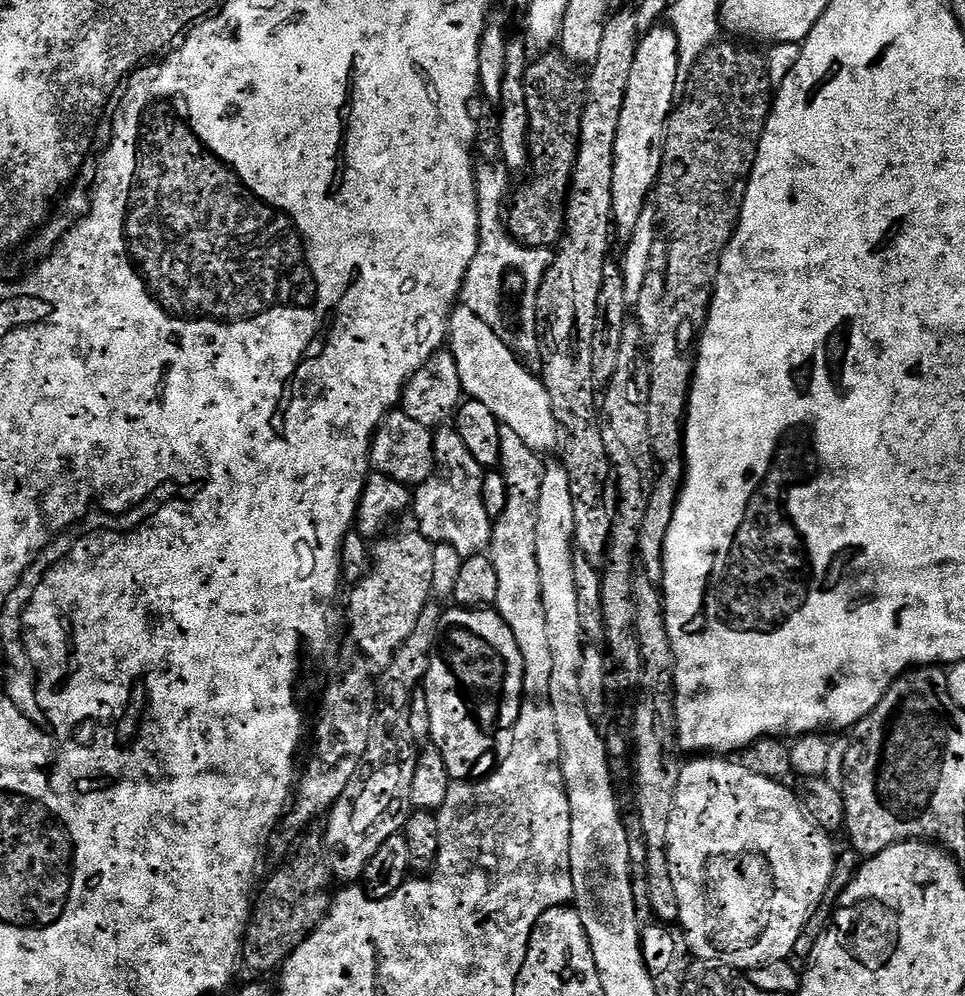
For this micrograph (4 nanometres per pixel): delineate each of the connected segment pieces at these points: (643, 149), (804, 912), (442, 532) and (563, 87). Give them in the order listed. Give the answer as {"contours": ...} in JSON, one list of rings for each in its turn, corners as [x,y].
{"contours":[[[[657,26],[643,33],[634,54],[630,86],[626,86],[626,102],[622,102],[622,118],[618,118],[618,134],[614,142],[612,223],[619,235],[621,232],[621,237],[630,236],[644,208],[650,204],[656,180],[660,177],[668,118],[677,103],[681,80],[680,43],[676,31],[670,26]]],[[[692,758],[683,765],[678,778],[678,790],[674,794],[674,810],[670,810],[670,830],[668,831],[668,861],[670,862],[670,878],[674,881],[674,891],[678,894],[679,927],[683,928],[688,940],[688,950],[700,962],[727,964],[729,968],[747,970],[760,966],[762,962],[786,960],[796,949],[800,935],[809,927],[816,907],[824,900],[832,880],[836,876],[837,849],[832,849],[833,837],[805,814],[797,793],[787,787],[787,783],[762,778],[762,774],[754,774],[746,770],[732,758]]],[[[441,426],[435,429],[432,437],[432,451],[436,469],[414,492],[414,513],[416,512],[416,520],[420,523],[417,524],[418,530],[427,540],[432,541],[433,545],[452,546],[464,558],[483,553],[491,545],[494,523],[494,520],[488,516],[486,507],[483,506],[485,469],[481,468],[478,462],[474,462],[474,454],[466,450],[466,445],[462,443],[462,438],[456,433],[455,427]]],[[[548,50],[529,63],[526,70],[526,110],[530,110],[530,130],[528,131],[528,147],[530,149],[530,172],[534,175],[521,186],[520,189],[515,189],[514,195],[510,200],[510,207],[506,212],[508,222],[508,232],[518,241],[519,244],[526,248],[535,248],[537,250],[548,250],[560,243],[560,235],[564,233],[564,206],[568,198],[568,188],[572,185],[572,171],[574,170],[574,162],[578,154],[578,142],[580,141],[580,109],[582,107],[582,84],[576,80],[568,80],[568,68],[570,69],[569,61],[565,60],[563,55],[556,50]]]]}

